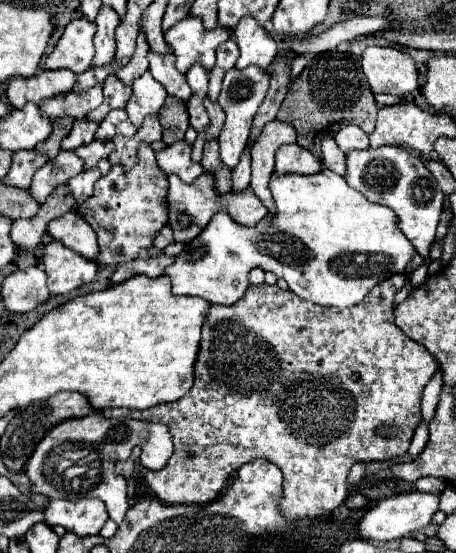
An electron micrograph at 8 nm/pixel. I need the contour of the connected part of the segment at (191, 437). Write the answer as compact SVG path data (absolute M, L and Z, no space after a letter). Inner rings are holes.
M395 274L389 280L383 280L383 284L377 284L361 304L357 304L355 308L331 308L325 310L323 306L311 304L301 300L299 296L295 296L295 292L291 290L281 290L275 284L259 284L259 286L249 286L245 296L231 304L231 306L211 306L207 312L207 320L203 324L203 338L201 338L201 348L197 354L197 362L195 362L195 380L191 390L175 402L167 402L167 404L159 404L147 410L127 410L127 408L115 408L115 410L105 410L103 416L107 418L119 418L119 416L129 416L129 418L139 418L139 420L157 420L167 424L171 436L173 436L173 446L175 452L169 458L167 466L163 470L141 470L141 472L133 472L131 480L129 480L129 496L137 496L137 478L143 480L145 488L155 494L159 500L163 500L165 504L207 504L211 500L215 500L219 496L219 492L227 486L229 476L239 470L245 462L251 462L253 458L267 458L269 462L277 464L285 476L285 514L287 518L307 518L307 516L319 516L321 512L331 512L335 510L347 492L347 476L349 470L355 462L369 462L369 460L389 460L389 458L397 458L403 456L409 450L409 442L413 438L413 432L417 428L417 424L421 422L421 394L425 384L431 380L433 372L439 368L437 360L429 354L427 348L423 348L421 344L413 342L411 338L407 338L407 334L403 334L395 322L393 322L393 298L395 294L405 286L405 276L403 274ZM259 374L279 374L279 378L271 378L271 384L265 386L263 380L257 382Z

